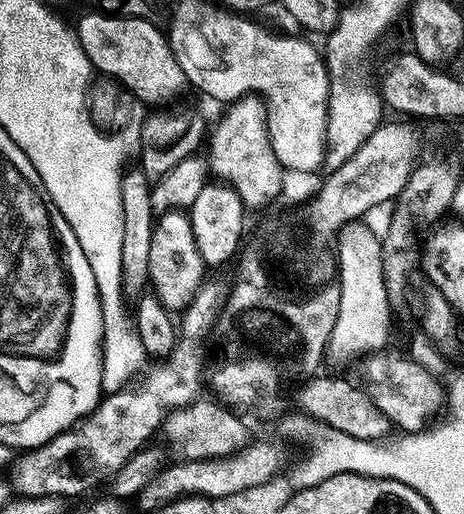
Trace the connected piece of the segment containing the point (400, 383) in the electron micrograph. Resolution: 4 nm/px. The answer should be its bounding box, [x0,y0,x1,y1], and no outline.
[363,351,446,434]

